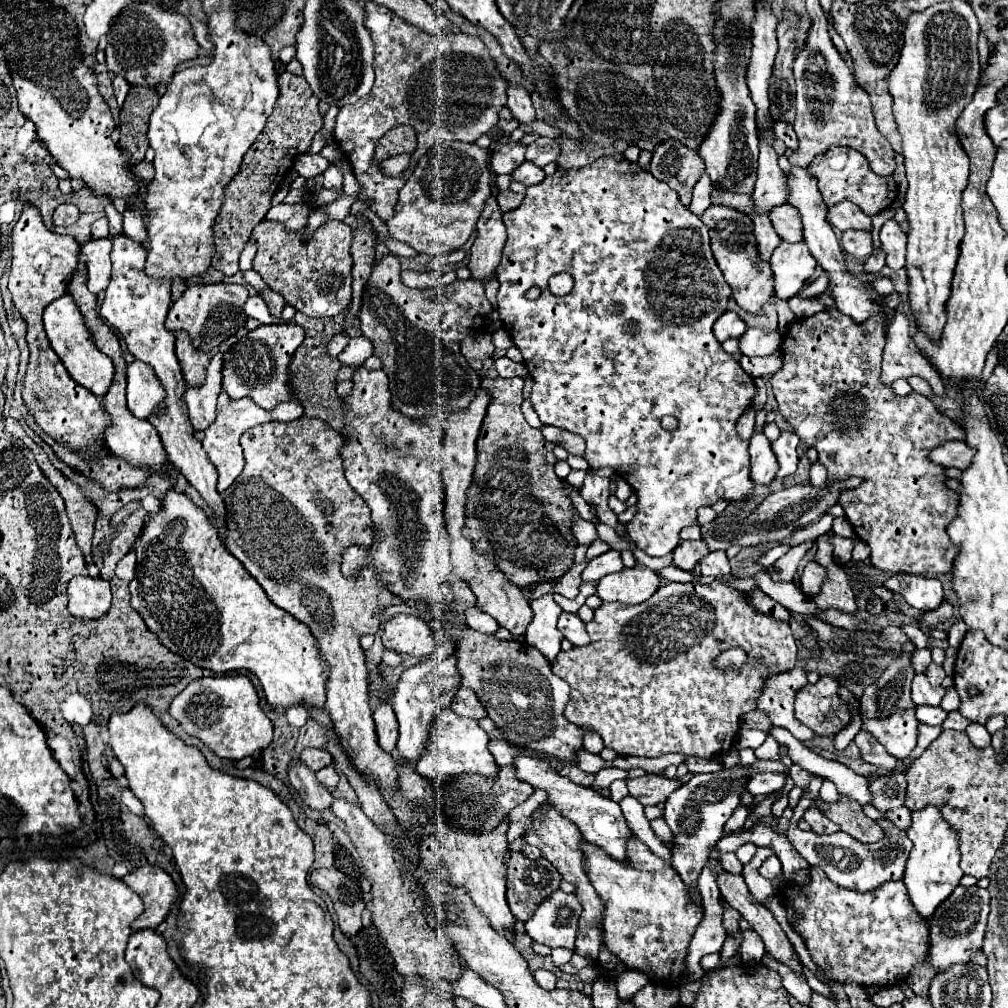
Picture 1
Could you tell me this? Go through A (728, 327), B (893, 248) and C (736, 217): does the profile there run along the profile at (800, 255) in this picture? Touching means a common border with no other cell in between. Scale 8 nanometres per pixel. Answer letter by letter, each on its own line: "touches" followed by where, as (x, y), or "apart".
A: apart
B: apart
C: touches (772, 276)

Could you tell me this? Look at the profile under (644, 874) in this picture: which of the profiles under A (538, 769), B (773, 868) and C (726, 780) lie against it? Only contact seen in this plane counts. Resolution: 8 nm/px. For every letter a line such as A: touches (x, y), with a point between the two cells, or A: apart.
A: touches (609, 853)
B: apart
C: touches (685, 884)

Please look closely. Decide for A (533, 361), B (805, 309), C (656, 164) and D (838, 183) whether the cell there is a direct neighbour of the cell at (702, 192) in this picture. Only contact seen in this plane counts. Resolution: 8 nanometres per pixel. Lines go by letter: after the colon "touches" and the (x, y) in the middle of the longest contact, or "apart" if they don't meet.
A: touches (693, 213)
B: apart
C: touches (692, 189)
D: apart

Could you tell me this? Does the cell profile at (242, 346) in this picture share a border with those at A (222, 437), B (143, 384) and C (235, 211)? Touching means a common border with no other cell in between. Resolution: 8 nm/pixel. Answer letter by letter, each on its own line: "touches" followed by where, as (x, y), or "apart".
A: touches (254, 401)
B: apart
C: apart

